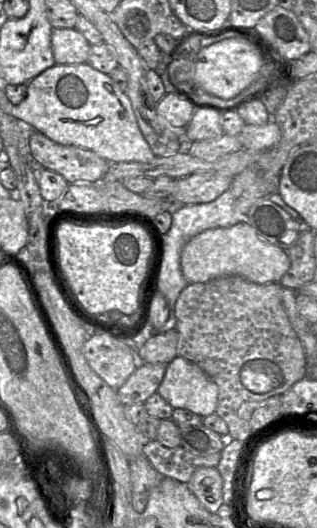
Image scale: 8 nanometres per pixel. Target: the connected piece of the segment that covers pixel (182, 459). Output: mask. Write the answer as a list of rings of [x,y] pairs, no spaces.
[[[157,440],[147,441],[143,447],[143,455],[154,469],[164,477],[170,477],[187,484],[193,473],[200,467],[217,467],[221,452],[199,456],[184,449],[181,445],[167,448]]]

